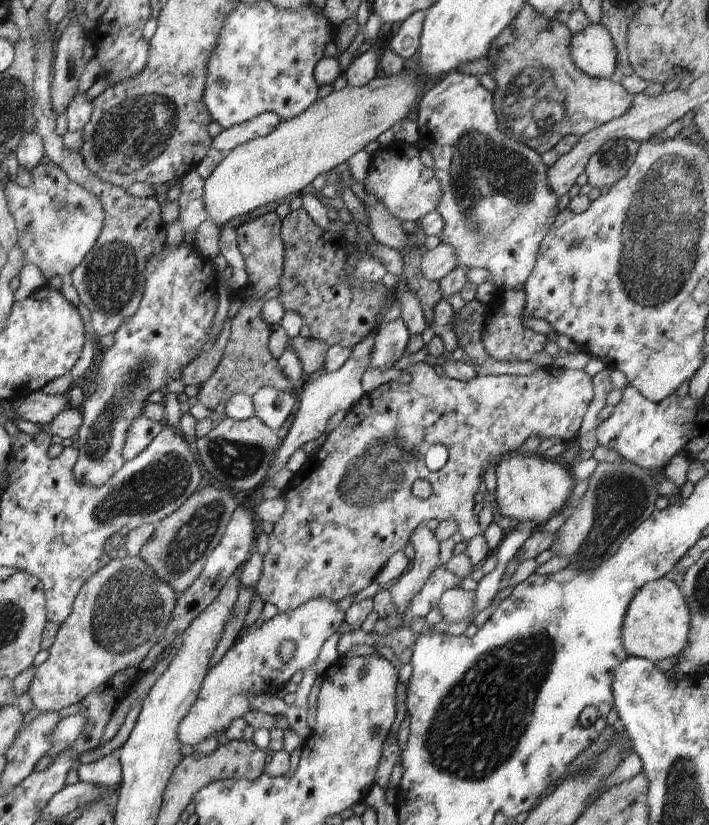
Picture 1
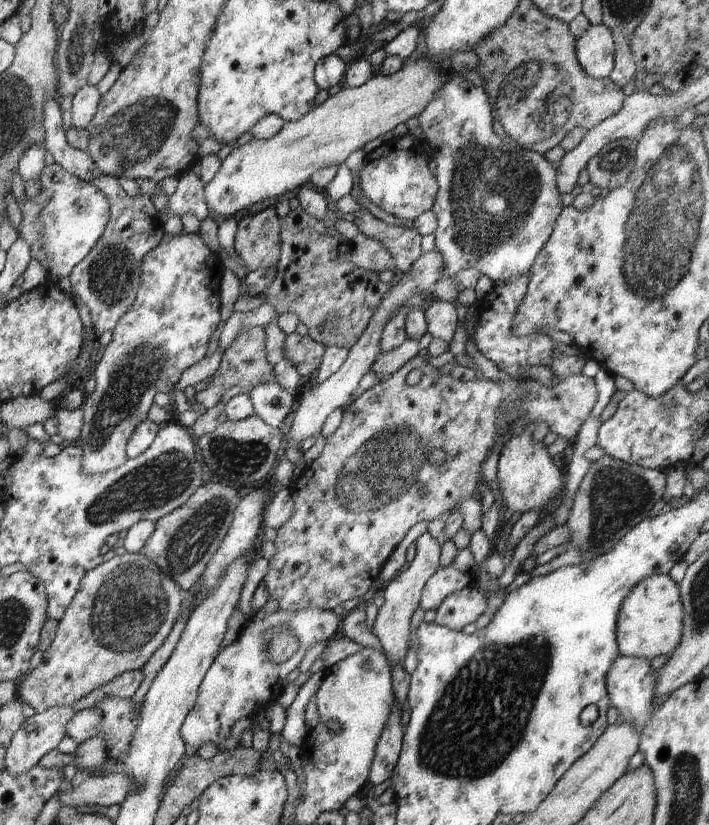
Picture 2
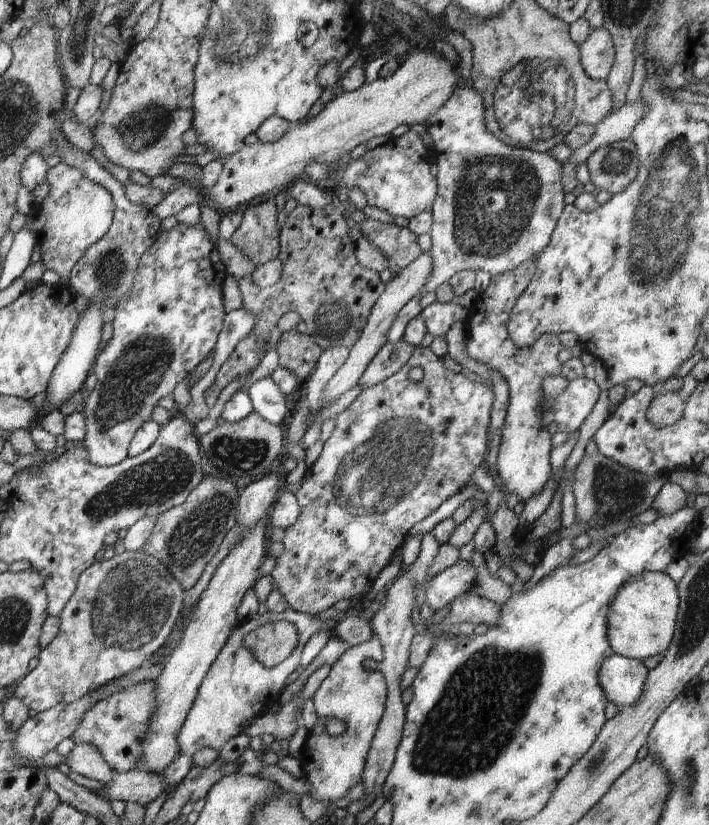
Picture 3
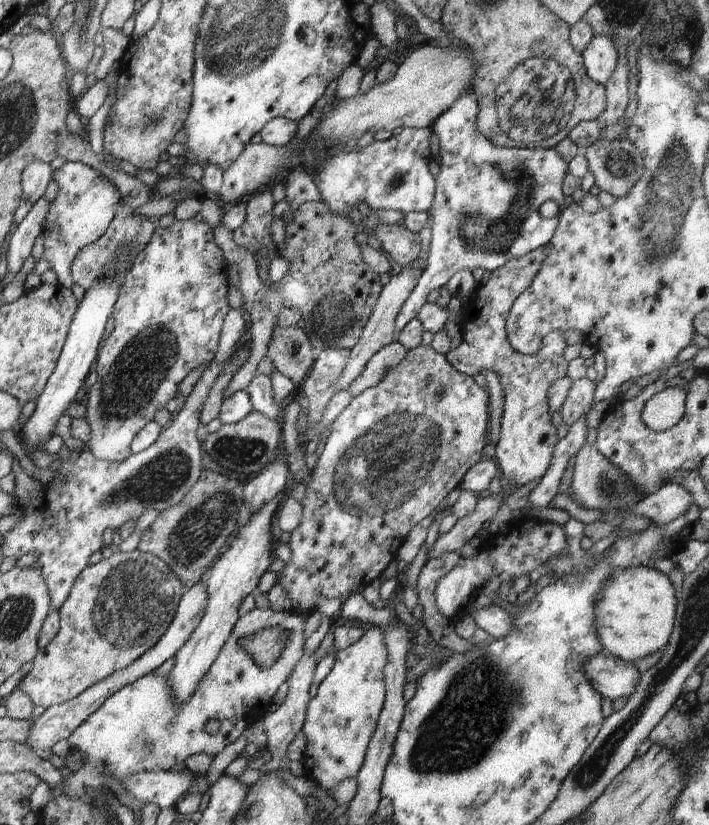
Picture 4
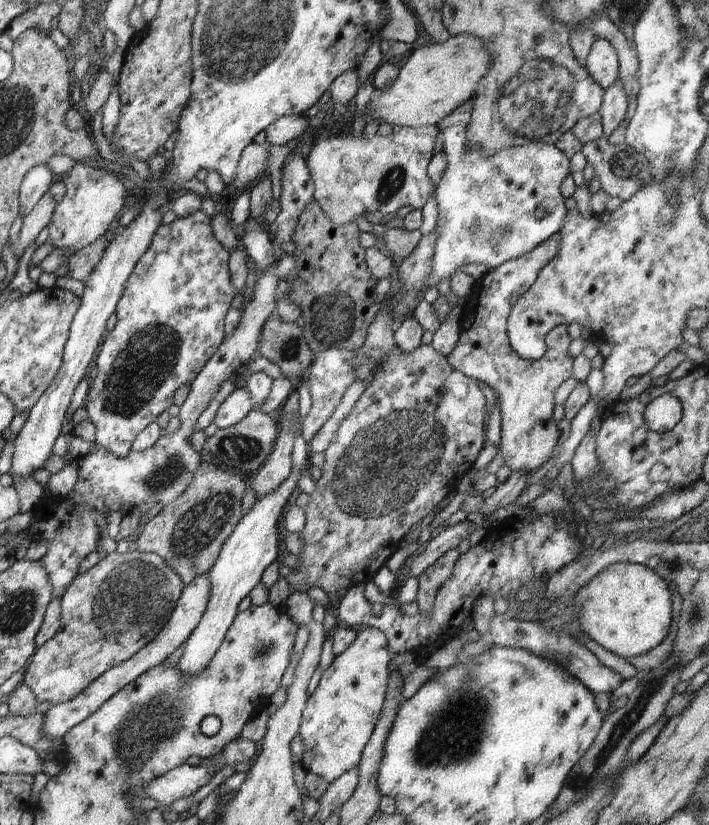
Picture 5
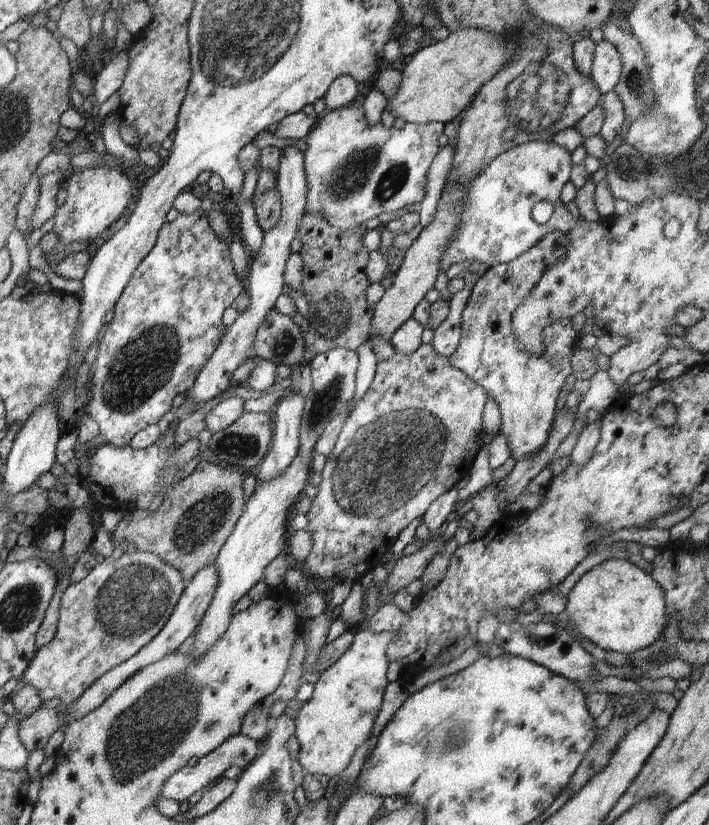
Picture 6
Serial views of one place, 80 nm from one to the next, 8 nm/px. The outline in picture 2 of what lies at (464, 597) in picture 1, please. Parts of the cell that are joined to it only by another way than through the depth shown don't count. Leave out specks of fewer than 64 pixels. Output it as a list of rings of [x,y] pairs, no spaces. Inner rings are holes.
[[[475,585],[452,592],[442,600],[434,623],[460,631],[464,626],[475,623],[486,612],[488,601]]]

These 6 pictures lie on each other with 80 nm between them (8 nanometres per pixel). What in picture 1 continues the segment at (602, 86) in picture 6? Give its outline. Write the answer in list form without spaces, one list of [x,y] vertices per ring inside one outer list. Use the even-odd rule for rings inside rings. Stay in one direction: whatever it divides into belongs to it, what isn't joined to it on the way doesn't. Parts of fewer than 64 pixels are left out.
[[[589,23],[583,32],[572,34],[568,54],[574,66],[587,76],[596,79],[617,76],[617,53],[608,30],[601,23]]]

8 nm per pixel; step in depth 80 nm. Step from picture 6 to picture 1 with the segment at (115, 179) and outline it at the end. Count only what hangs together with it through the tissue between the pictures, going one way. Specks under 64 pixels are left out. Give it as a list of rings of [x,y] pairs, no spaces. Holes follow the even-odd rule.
[[[36,164],[30,170],[32,184],[22,187],[17,183],[7,180],[6,198],[8,212],[14,218],[16,230],[18,232],[18,248],[22,250],[24,264],[32,264],[40,270],[46,281],[55,276],[66,276],[74,271],[86,258],[86,254],[96,244],[98,236],[104,227],[104,208],[102,204],[90,194],[86,188],[82,188],[74,183],[56,164]]]

